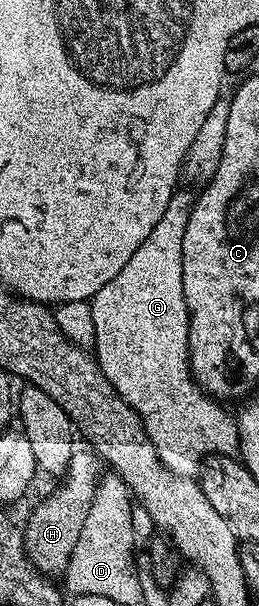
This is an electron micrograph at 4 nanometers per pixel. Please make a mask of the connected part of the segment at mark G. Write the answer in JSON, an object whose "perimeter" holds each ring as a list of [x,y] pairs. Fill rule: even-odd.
{"perimeter":[[[185,186],[175,190],[164,210],[164,218],[160,218],[152,234],[140,242],[140,250],[136,250],[136,254],[128,258],[124,270],[120,270],[120,274],[116,274],[116,278],[112,278],[112,282],[108,282],[108,286],[101,288],[89,301],[94,323],[92,352],[98,361],[98,369],[126,399],[128,406],[137,412],[158,459],[167,468],[175,470],[185,469],[185,464],[213,455],[234,456],[240,448],[237,419],[229,416],[222,409],[225,407],[213,396],[207,396],[190,373],[190,311],[184,298],[182,243],[195,199],[195,193],[190,193]]]}

